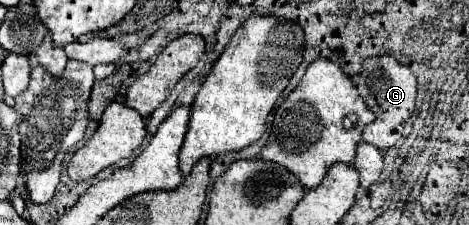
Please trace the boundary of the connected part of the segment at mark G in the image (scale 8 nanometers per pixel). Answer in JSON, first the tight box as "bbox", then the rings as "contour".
{"bbox":[356,56,416,150],"contour":[[[392,56],[368,58],[362,64],[362,72],[356,76],[356,88],[366,106],[376,114],[376,120],[364,128],[362,138],[380,150],[392,148],[400,140],[402,128],[416,108],[416,76]]]}

